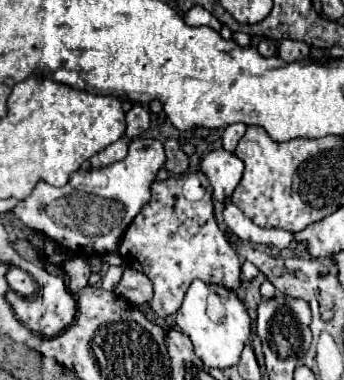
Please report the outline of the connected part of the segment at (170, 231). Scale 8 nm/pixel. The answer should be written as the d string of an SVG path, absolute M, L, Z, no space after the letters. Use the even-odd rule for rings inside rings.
M167 178L163 182L155 180L151 184L149 204L145 204L145 208L141 208L141 212L133 218L133 224L129 224L129 228L125 230L125 236L119 242L119 254L125 260L125 264L137 268L151 280L153 290L155 290L155 294L151 298L151 308L161 318L175 314L179 310L183 296L193 280L203 280L207 284L219 284L219 286L225 286L227 290L235 290L235 292L241 288L241 262L237 258L237 252L229 244L227 236L217 226L217 220L213 214L213 198L211 198L213 190L211 190L209 182L205 182L207 194L199 202L185 200L185 196L181 192L183 182L185 182L185 178Z

